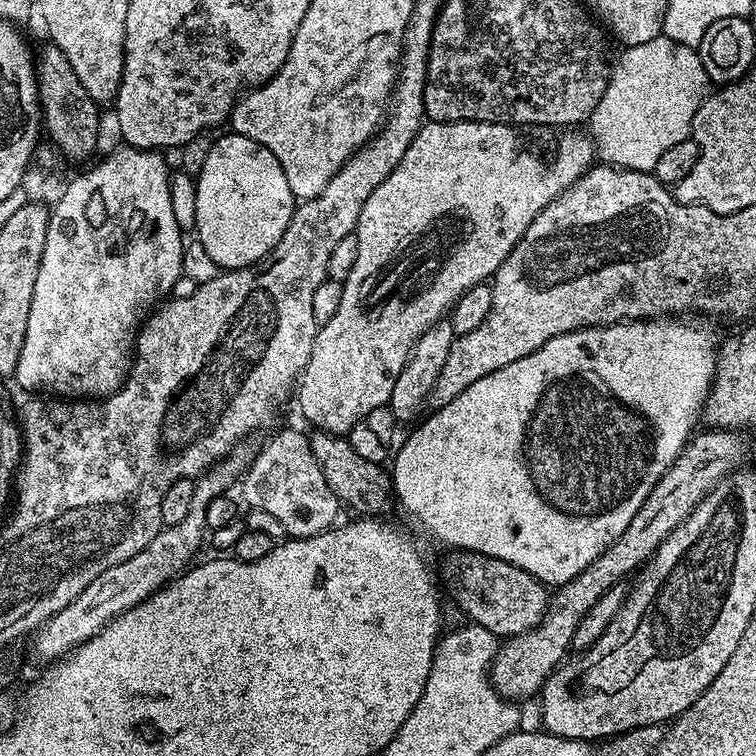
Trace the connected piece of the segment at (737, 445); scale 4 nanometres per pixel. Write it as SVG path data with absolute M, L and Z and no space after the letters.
M736 430L704 431L708 432L697 431L676 455L666 474L662 474L654 490L650 490L646 502L642 502L638 514L630 518L630 526L622 530L618 539L602 554L598 554L598 558L594 558L594 562L590 562L582 574L555 589L540 624L521 636L507 637L497 647L490 679L501 698L521 702L527 696L535 697L548 680L548 675L556 671L569 655L567 652L572 648L574 630L578 622L582 622L586 610L590 610L590 606L594 606L594 602L598 602L598 598L602 598L610 586L621 583L630 572L635 573L643 568L662 541L686 519L698 502L706 498L706 494L721 480L735 473L732 471L744 456L744 440L740 437L743 435Z

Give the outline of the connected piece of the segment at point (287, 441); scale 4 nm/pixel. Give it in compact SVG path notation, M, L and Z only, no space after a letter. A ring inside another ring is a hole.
M296 428L282 429L253 460L250 460L243 473L242 484L243 480L245 505L248 508L266 510L266 514L282 522L284 531L289 537L317 536L319 532L329 531L337 523L336 511L341 511L342 505L330 490L330 486L326 486L326 478L322 478L322 470L310 450L308 436L300 433Z

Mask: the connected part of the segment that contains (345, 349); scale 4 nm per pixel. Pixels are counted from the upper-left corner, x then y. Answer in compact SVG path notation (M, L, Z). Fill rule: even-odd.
M481 120L425 122L421 124L418 134L410 142L406 154L402 154L402 160L398 162L398 166L394 166L394 170L390 170L390 178L386 178L386 182L382 182L382 186L378 186L378 190L374 190L374 194L370 194L370 198L366 198L366 206L362 206L362 214L358 214L354 233L358 242L358 256L354 258L354 266L351 267L350 274L342 282L344 286L342 302L338 306L334 318L330 318L330 322L317 327L314 346L310 350L310 358L294 388L294 400L296 396L297 402L300 403L301 414L313 424L311 426L313 429L347 434L358 421L366 418L366 414L370 414L370 410L385 407L394 390L394 382L398 378L398 374L402 374L402 366L406 366L418 338L422 338L422 334L426 334L426 330L430 330L430 326L445 319L458 302L458 298L462 298L462 294L466 294L466 290L470 290L470 286L491 281L492 277L496 275L496 271L502 266L502 262L506 262L510 250L514 250L514 246L520 241L522 234L526 234L530 222L534 222L534 218L539 212L546 206L550 206L553 198L562 195L570 185L578 182L578 178L582 178L588 169L593 167L594 145L591 135L584 133L583 136L580 130L565 131L568 133L557 142L552 157L548 161L544 161L539 160L532 152L520 152L519 146L516 145L516 132L515 127L506 124L487 124Z

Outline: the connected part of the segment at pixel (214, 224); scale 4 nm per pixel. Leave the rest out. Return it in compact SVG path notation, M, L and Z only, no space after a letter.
M227 135L205 154L204 165L196 176L198 206L194 232L220 270L245 268L270 254L270 250L278 246L282 234L286 234L286 226L290 226L290 218L298 203L296 195L290 190L290 182L286 182L286 173L278 158L274 158L266 146L245 136Z

